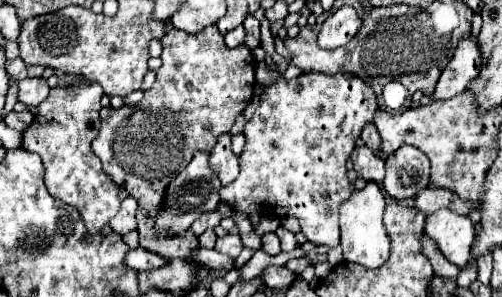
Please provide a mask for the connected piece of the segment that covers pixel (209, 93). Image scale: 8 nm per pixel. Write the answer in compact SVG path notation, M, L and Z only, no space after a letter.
M215 25L205 27L199 35L191 35L185 31L169 29L167 35L161 39L163 43L163 65L157 71L157 79L149 91L145 91L143 99L137 105L125 105L121 109L103 107L101 109L101 129L97 139L91 143L93 153L99 157L105 175L117 183L121 189L127 191L133 199L139 201L137 209L137 231L141 247L161 255L163 259L185 259L195 261L195 251L199 249L197 235L187 229L183 233L169 233L169 231L157 231L155 219L157 213L163 207L163 197L169 181L185 169L185 165L191 161L195 149L211 151L217 143L217 137L221 133L227 133L231 125L235 123L235 117L249 105L253 97L255 87L255 67L253 67L253 55L245 45L239 45L235 49L229 49L223 43L223 35Z

